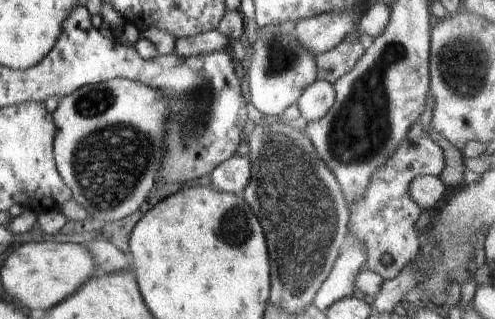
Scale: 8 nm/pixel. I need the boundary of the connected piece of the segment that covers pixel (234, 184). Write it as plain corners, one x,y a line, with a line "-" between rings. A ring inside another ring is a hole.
246,151
232,155
227,161
217,165
210,174
211,185
217,187
219,191
242,195
251,179
251,163

